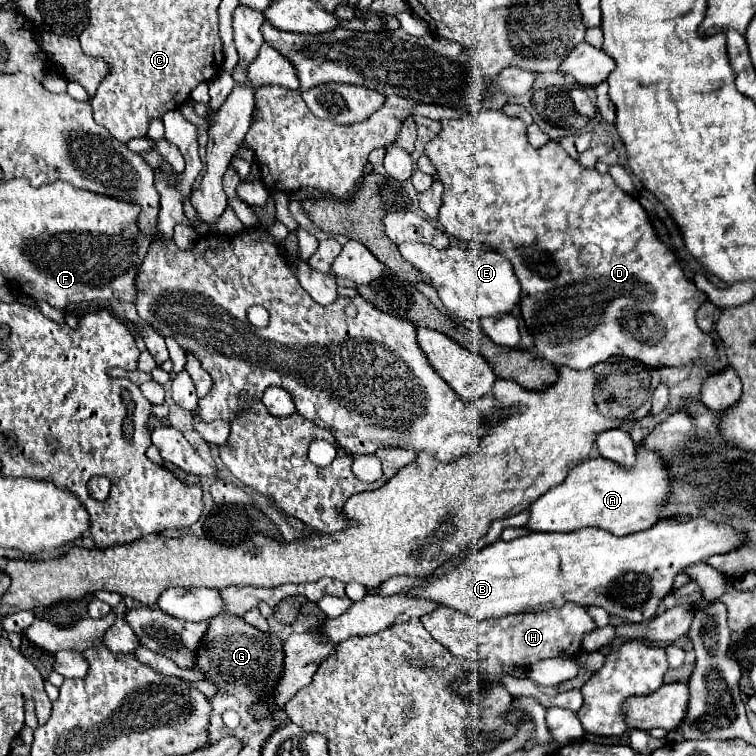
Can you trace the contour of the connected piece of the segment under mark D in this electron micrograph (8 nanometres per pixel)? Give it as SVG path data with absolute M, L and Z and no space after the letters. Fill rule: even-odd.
M479 111L477 115L463 115L459 119L445 119L441 121L441 131L433 141L425 145L425 155L431 159L431 163L437 169L437 179L443 183L443 203L439 209L437 221L443 225L447 235L453 235L463 241L475 241L475 243L487 243L493 247L497 253L503 253L515 269L515 275L521 283L521 315L523 321L535 341L535 349L541 359L549 361L551 365L557 367L571 367L577 371L591 369L601 361L607 361L609 357L633 357L649 367L697 367L705 363L713 363L717 359L717 341L711 333L703 333L695 321L697 309L701 307L703 301L707 301L707 295L695 287L691 279L685 277L675 253L661 243L661 239L655 233L655 227L641 207L637 199L627 195L623 189L617 187L617 183L611 179L609 173L599 173L597 169L583 167L579 161L567 155L567 151L557 143L549 141L547 145L535 149L527 141L527 125L521 119L507 117L503 111ZM571 289L571 303L553 303L557 297L565 297L565 291Z

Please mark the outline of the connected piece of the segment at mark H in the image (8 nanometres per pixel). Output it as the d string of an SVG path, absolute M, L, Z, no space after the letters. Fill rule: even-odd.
M441 605L433 609L431 615L423 615L421 623L437 643L449 649L451 655L463 657L467 661L499 659L503 667L531 667L533 663L547 657L577 657L583 651L583 635L597 629L593 617L583 607L569 605L543 613L513 613L485 621L477 621L465 613Z

